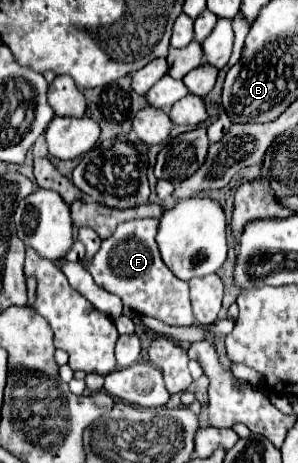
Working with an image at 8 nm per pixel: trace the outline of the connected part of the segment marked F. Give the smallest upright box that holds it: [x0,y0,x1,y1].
[85,219,195,327]

